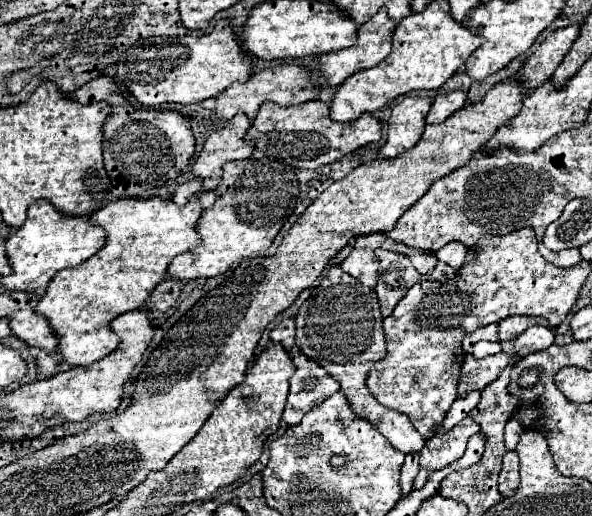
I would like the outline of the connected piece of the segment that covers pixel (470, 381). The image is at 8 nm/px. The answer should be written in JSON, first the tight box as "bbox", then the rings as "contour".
{"bbox":[459,352,521,396],"contour":[[[499,352],[495,356],[487,356],[487,358],[473,358],[467,356],[461,368],[461,378],[459,378],[459,396],[465,396],[471,390],[481,390],[485,388],[489,382],[493,382],[503,368],[507,366],[515,366],[521,358],[519,356],[509,356],[505,352]]]}

